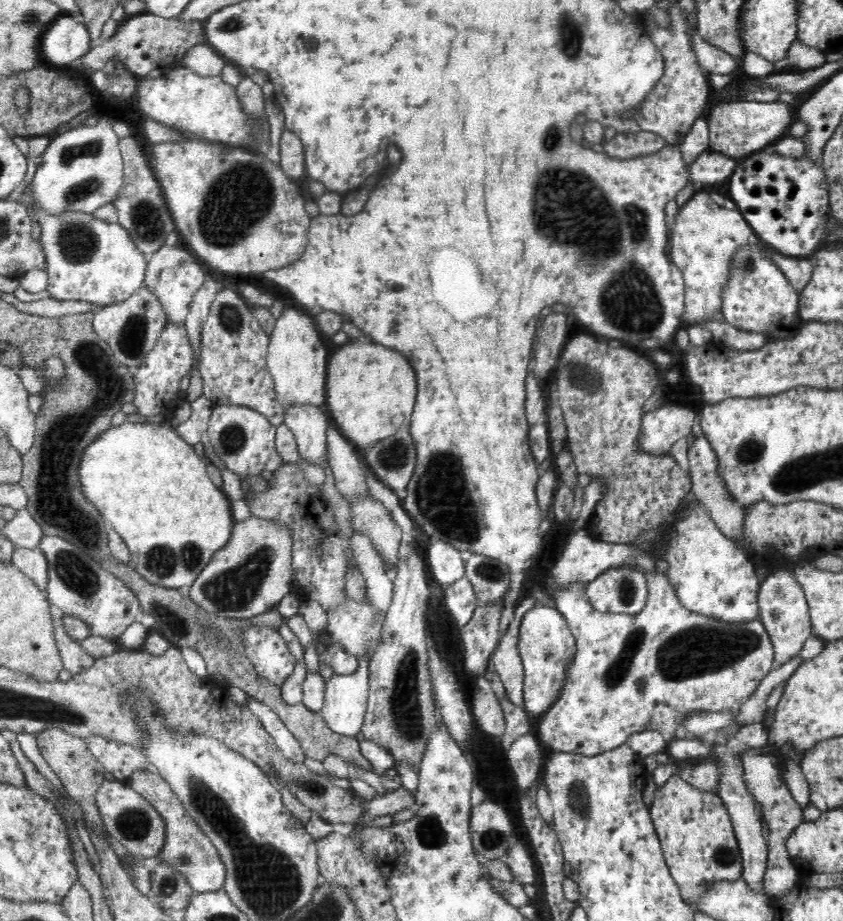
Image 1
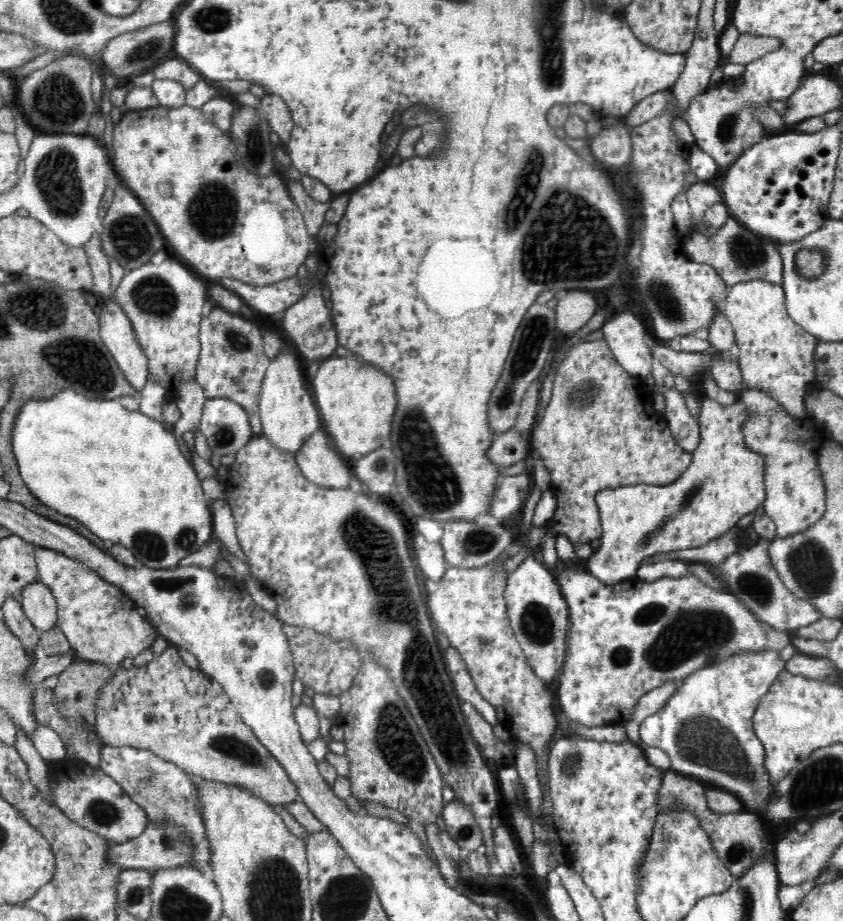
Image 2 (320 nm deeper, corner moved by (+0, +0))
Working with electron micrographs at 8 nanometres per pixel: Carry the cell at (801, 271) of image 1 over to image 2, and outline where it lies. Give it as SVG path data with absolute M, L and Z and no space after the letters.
M729 216L724 226L720 226L714 236L702 234L687 236L684 247L694 262L712 266L729 288L739 282L750 280L765 280L772 284L781 284L783 281L783 262L777 244L749 231L733 216Z

